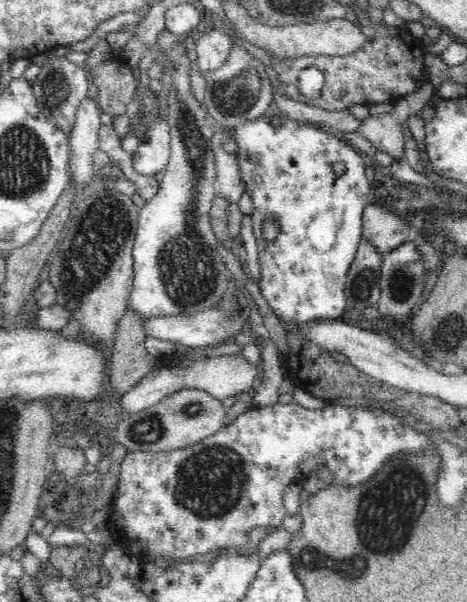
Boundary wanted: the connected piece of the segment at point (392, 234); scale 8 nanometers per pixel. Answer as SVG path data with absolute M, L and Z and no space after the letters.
M367 204L363 212L362 239L375 246L380 254L389 253L408 240L410 225L382 205Z

